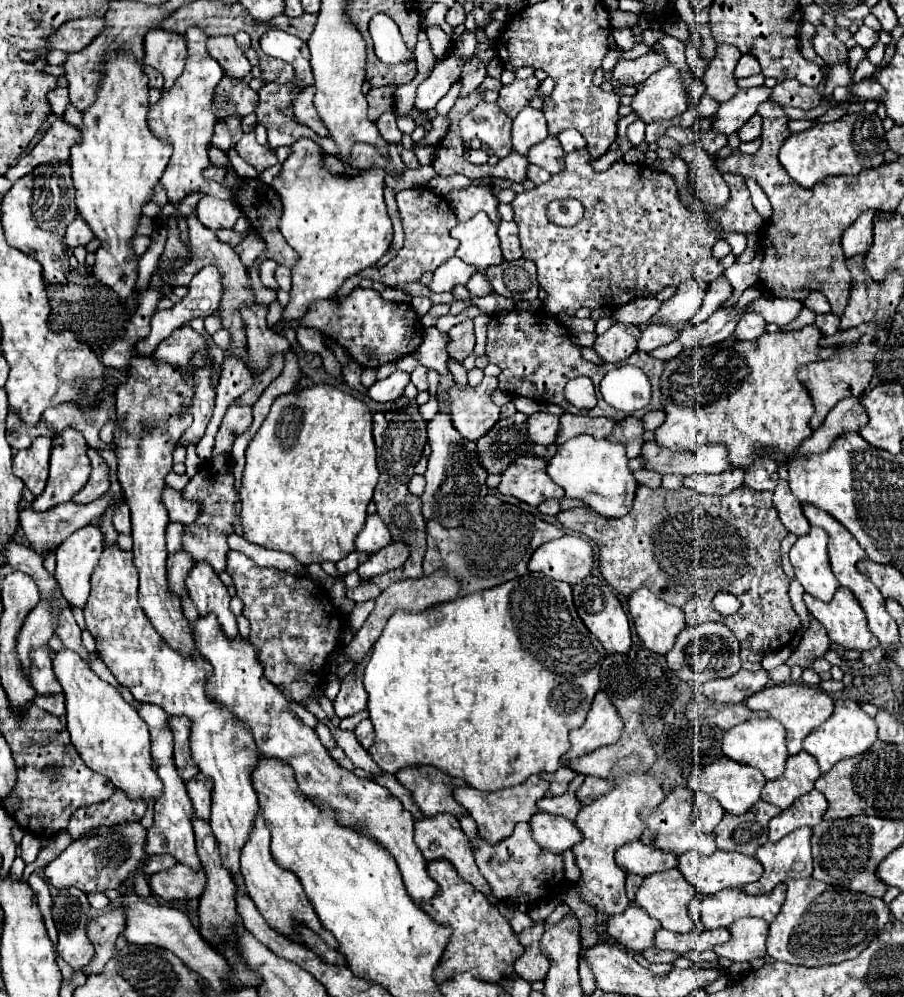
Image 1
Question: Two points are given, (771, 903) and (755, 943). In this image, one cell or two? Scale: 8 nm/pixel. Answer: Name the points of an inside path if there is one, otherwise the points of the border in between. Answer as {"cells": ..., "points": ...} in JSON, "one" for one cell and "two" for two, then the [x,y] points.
{"cells":"two","points":[[728,929],[730,927],[730,924],[733,924],[736,920],[745,917],[756,917],[765,920],[767,923],[769,923]]}

